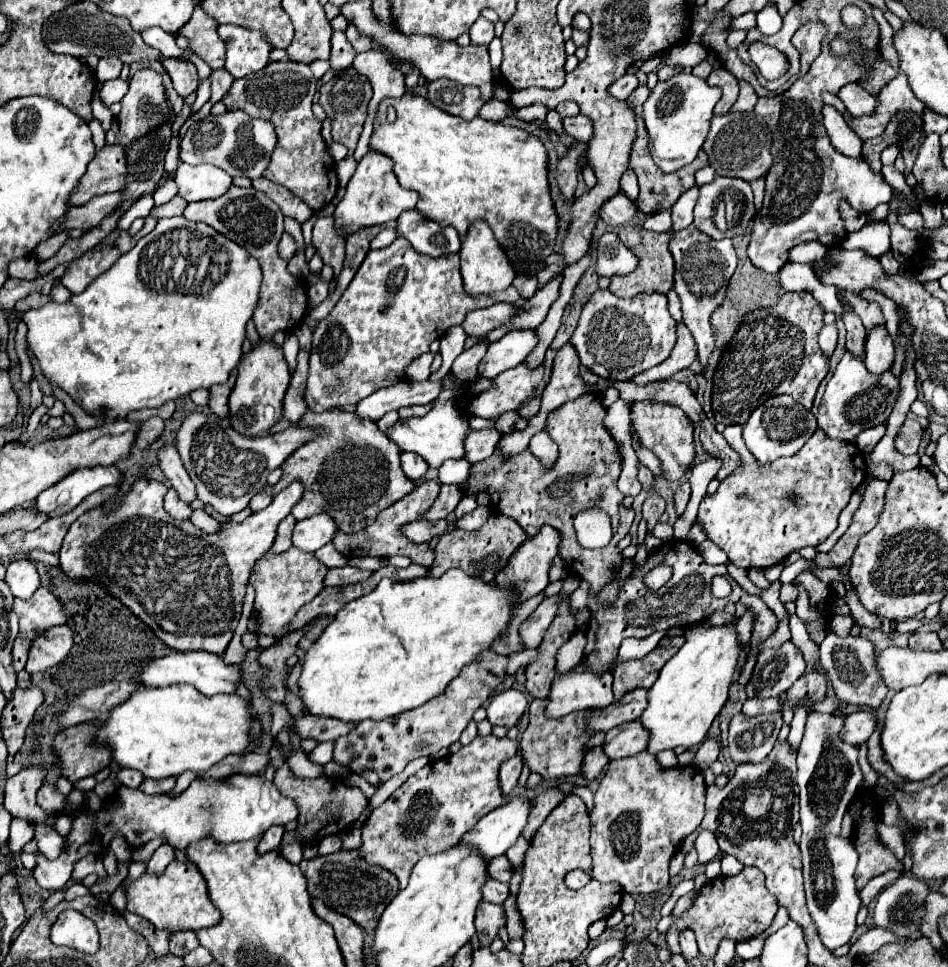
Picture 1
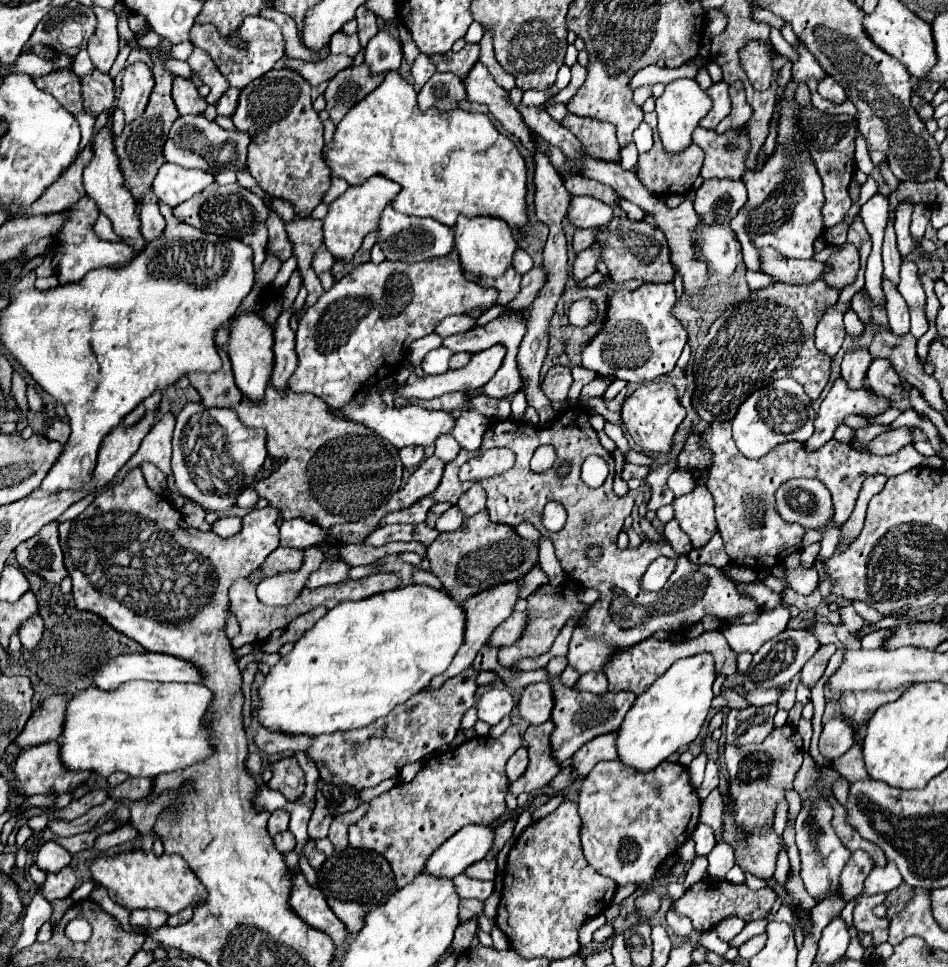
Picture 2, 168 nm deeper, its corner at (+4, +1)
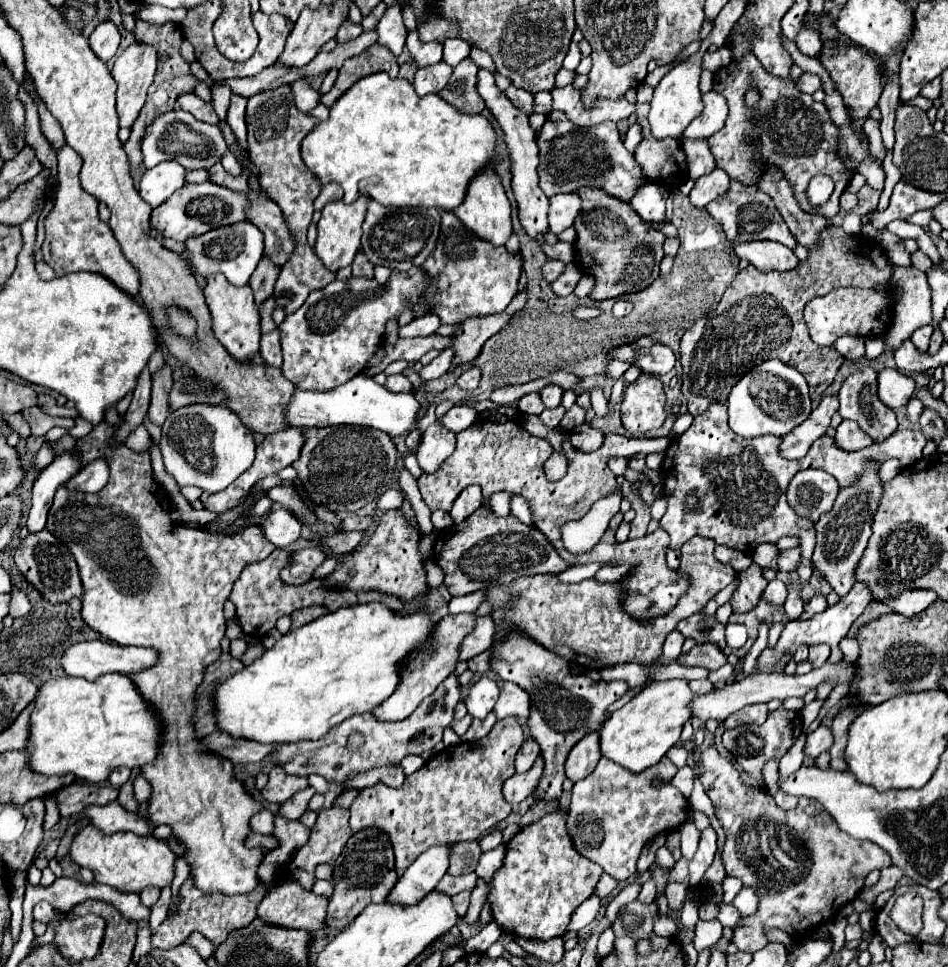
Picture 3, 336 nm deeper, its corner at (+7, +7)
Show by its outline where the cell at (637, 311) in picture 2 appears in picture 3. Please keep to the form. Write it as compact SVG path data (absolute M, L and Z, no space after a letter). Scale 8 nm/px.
M641 337L629 345L621 345L613 349L609 357L629 361L641 367L645 373L653 373L655 377L661 377L675 367L675 353L665 345L653 343L649 337Z

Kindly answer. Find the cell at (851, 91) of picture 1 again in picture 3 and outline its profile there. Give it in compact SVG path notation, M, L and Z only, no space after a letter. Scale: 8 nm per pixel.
M801 73L801 77L795 81L797 89L801 89L801 93L815 93L817 89L821 89L821 79L813 73Z

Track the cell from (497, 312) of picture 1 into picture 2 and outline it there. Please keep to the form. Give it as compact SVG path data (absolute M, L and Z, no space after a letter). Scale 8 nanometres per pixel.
M450 315L450 317L446 317L446 319L436 327L436 333L438 333L440 337L450 337L450 335L456 335L456 333L470 331L474 325L476 325L476 319L470 317L470 315Z

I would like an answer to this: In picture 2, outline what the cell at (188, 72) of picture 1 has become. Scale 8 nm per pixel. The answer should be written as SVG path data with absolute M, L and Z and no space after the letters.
M176 75L176 83L172 87L172 99L180 115L200 115L206 109L206 101L200 97L196 85L180 75Z

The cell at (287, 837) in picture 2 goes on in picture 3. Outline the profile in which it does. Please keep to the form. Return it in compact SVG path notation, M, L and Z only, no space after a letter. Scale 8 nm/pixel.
M267 809L257 811L257 813L249 819L249 827L251 827L251 831L271 835L271 831L273 831L273 813L267 811Z

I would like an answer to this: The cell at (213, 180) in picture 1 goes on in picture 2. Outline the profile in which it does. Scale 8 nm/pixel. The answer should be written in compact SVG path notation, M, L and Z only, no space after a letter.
M164 163L152 183L152 191L156 193L158 201L176 207L184 203L192 195L204 191L210 183L214 183L214 175L200 169L184 169L172 163Z

